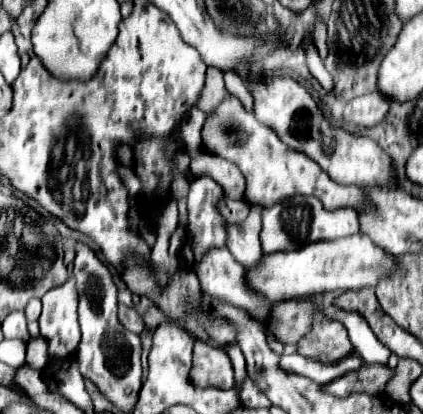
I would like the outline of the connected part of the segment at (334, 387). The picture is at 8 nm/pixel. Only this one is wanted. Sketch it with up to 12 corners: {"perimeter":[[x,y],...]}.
{"perimeter":[[363,363],[323,385],[333,397],[381,395],[395,369]]}

